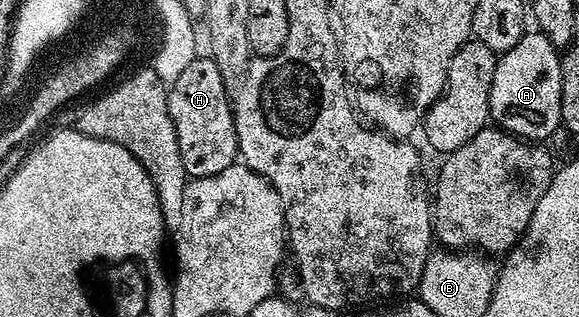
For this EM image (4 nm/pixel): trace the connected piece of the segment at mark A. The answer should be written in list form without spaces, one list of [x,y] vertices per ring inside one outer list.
[[[527,31],[519,39],[519,43],[515,43],[515,47],[511,47],[511,51],[500,54],[497,58],[497,66],[495,67],[495,75],[491,79],[491,99],[489,100],[489,120],[498,129],[506,129],[508,133],[514,133],[517,137],[523,137],[526,141],[534,143],[548,142],[548,137],[552,135],[556,129],[562,128],[561,124],[561,92],[563,91],[563,75],[561,74],[561,53],[553,46],[551,39],[547,39],[539,31]]]

